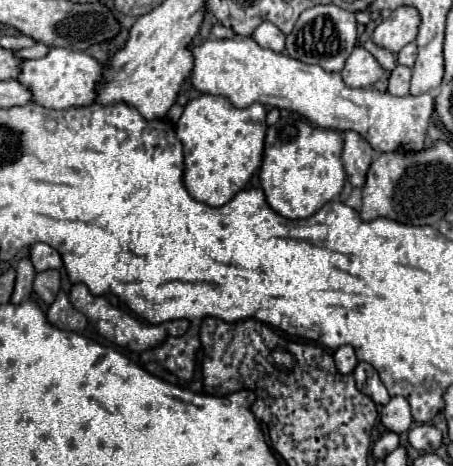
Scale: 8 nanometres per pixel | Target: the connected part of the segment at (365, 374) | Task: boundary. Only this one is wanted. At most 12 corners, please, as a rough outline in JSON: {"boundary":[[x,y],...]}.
{"boundary":[[358,363],[352,375],[358,391],[386,405],[390,395],[370,363]]}

